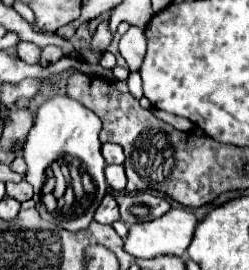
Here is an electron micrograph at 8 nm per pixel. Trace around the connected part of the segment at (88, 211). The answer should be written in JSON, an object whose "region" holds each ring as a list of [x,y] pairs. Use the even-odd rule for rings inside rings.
{"region":[[[51,96],[47,98],[45,104],[39,106],[35,122],[21,146],[21,156],[27,162],[27,172],[25,172],[25,180],[33,186],[35,194],[33,200],[37,202],[35,208],[39,210],[39,214],[51,222],[57,224],[59,228],[67,230],[67,232],[81,232],[89,226],[89,222],[93,220],[93,214],[97,210],[97,206],[101,204],[103,196],[107,194],[107,182],[103,176],[105,170],[105,160],[101,156],[101,142],[99,142],[99,130],[101,130],[101,120],[83,104],[79,104],[77,100],[69,98],[69,96]],[[63,158],[75,158],[81,160],[79,164],[79,180],[83,186],[83,198],[75,198],[73,204],[57,204],[57,210],[51,214],[47,212],[45,204],[43,204],[43,186],[47,182],[47,176],[51,172],[51,164]]]}

